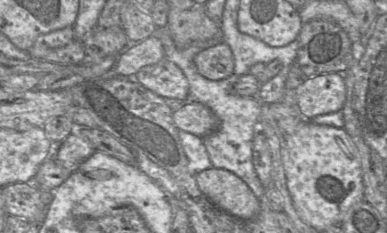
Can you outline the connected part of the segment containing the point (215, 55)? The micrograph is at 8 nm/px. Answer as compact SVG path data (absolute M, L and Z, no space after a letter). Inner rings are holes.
M224 41L200 51L194 58L197 71L205 78L219 81L230 77L234 72L234 57Z

